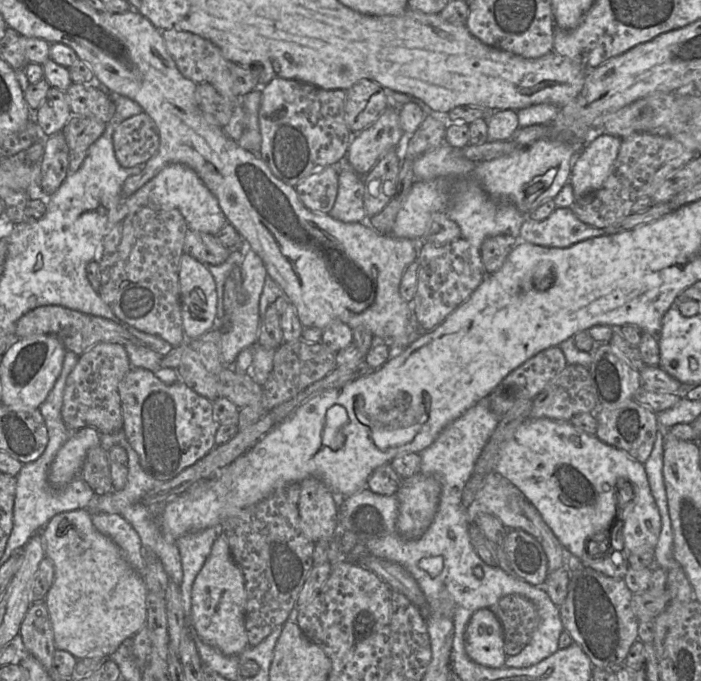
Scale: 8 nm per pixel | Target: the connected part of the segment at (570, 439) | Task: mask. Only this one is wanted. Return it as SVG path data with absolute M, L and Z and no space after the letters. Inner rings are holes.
M548 418L525 420L515 429L511 439L509 439L500 450L494 471L510 481L525 495L525 497L537 508L543 520L553 531L562 546L573 556L579 559L583 556L583 554L585 554L588 559L593 559L594 557L599 558L602 556L597 553L599 550L601 550L599 546L603 546L600 536L602 535L601 532L604 532L605 530L608 534L608 545L603 546L603 549L606 550L611 547L610 550L613 552L624 551L628 554L645 552L654 549L659 540L662 528L661 515L655 499L651 493L644 464L632 458L627 452L602 442L595 435L590 435L577 429L572 425L570 421L556 421ZM619 533L621 534L623 540L622 550L613 548L614 537Z

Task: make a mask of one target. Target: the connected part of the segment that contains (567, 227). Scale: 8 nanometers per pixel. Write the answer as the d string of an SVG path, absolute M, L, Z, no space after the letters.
M556 208L542 221L527 218L521 226L518 241L542 247L566 248L590 238L612 234L615 233L584 224L570 208Z

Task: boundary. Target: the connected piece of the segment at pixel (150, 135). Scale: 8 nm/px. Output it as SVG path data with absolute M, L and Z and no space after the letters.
M145 112L118 124L112 140L115 157L124 168L145 164L159 148L157 126Z

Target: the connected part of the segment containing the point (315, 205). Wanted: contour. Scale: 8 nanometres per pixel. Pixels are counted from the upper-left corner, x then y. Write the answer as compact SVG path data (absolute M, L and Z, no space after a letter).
M337 166L325 167L312 173L300 181L295 190L307 209L314 213L328 214L338 192Z

